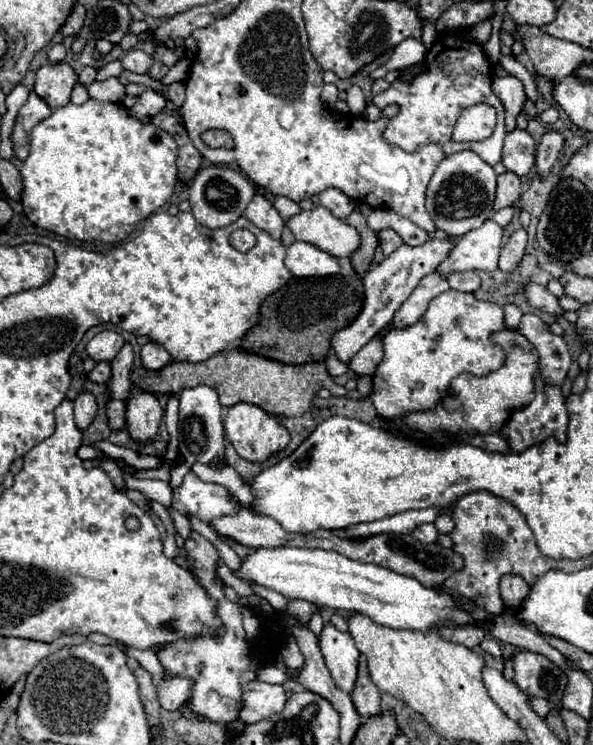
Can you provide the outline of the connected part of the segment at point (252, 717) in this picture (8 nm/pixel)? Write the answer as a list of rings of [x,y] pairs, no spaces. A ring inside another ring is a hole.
[[[248,681],[242,689],[242,703],[238,721],[256,723],[274,713],[280,713],[286,705],[286,693],[282,685],[270,685],[262,681]]]

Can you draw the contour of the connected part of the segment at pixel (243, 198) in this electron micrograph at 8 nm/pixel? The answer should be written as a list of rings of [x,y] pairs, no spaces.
[[[208,165],[196,173],[188,201],[192,205],[192,215],[200,225],[208,229],[220,229],[220,227],[228,227],[238,217],[242,217],[254,193],[256,193],[254,183],[242,171],[236,171],[230,165]]]

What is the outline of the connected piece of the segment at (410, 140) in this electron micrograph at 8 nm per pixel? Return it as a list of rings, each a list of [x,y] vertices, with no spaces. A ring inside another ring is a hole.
[[[464,29],[440,33],[434,47],[426,55],[426,73],[416,75],[408,83],[402,79],[396,79],[388,91],[374,95],[372,103],[378,109],[384,109],[390,103],[400,105],[400,113],[388,123],[388,127],[384,131],[384,139],[392,145],[402,147],[404,151],[414,151],[420,145],[426,145],[432,141],[432,143],[440,143],[444,147],[446,155],[452,155],[452,153],[458,153],[464,149],[472,149],[484,161],[488,161],[488,165],[496,165],[496,163],[500,163],[500,149],[502,149],[502,141],[504,141],[504,133],[500,133],[500,127],[504,127],[504,105],[492,91],[492,77],[490,77],[492,67],[484,55],[484,51],[480,49],[478,43],[462,37],[460,31],[464,31]],[[476,103],[488,103],[496,109],[498,123],[496,123],[494,133],[488,139],[478,141],[478,143],[452,141],[452,129],[454,129],[456,119],[460,117],[460,113],[466,107],[476,105]]]

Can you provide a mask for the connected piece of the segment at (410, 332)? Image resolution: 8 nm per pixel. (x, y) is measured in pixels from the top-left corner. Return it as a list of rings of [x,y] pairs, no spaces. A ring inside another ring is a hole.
[[[446,291],[438,295],[424,317],[406,329],[392,329],[384,337],[384,359],[378,365],[376,373],[372,375],[374,389],[372,389],[372,401],[376,405],[376,411],[380,417],[392,419],[400,417],[408,411],[426,411],[436,407],[440,399],[444,397],[450,381],[460,373],[472,373],[472,375],[488,375],[504,365],[504,351],[490,341],[490,335],[498,329],[504,329],[504,313],[500,305],[478,301],[472,293],[460,293],[460,291]]]

